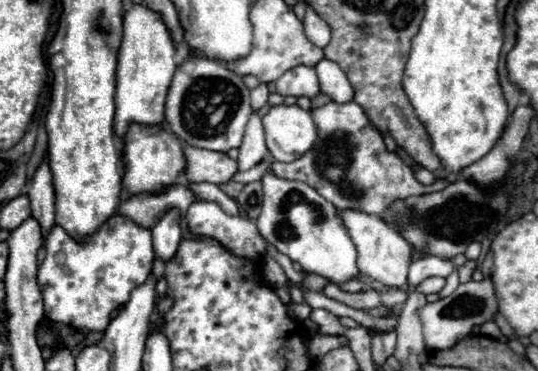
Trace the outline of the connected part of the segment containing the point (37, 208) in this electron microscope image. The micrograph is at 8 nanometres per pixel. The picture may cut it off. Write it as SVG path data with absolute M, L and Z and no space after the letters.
M43 160L37 168L37 172L31 178L31 186L29 186L29 202L31 202L31 214L33 218L39 220L43 234L47 234L51 230L51 226L55 226L55 210L53 210L53 202L55 202L55 190L53 190L53 182L51 182L51 170L47 160Z

